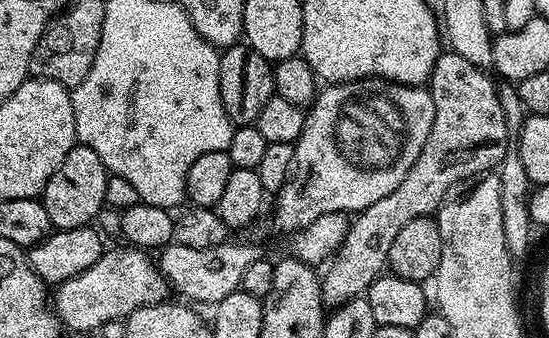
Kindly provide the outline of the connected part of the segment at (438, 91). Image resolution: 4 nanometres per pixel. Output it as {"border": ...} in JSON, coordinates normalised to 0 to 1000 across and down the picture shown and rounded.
{"border":[[[823,151],[805,154],[796,172],[778,243],[792,311],[792,346],[778,417],[719,559],[636,654],[621,734],[597,775],[599,799],[581,820],[585,885],[594,905],[612,908],[641,879],[659,876],[672,840],[703,805],[709,734],[719,695],[727,695],[727,683],[758,642],[794,633],[820,580],[823,547],[907,497],[927,417],[927,382],[911,314],[907,243],[898,243],[887,216],[882,201]]]}

